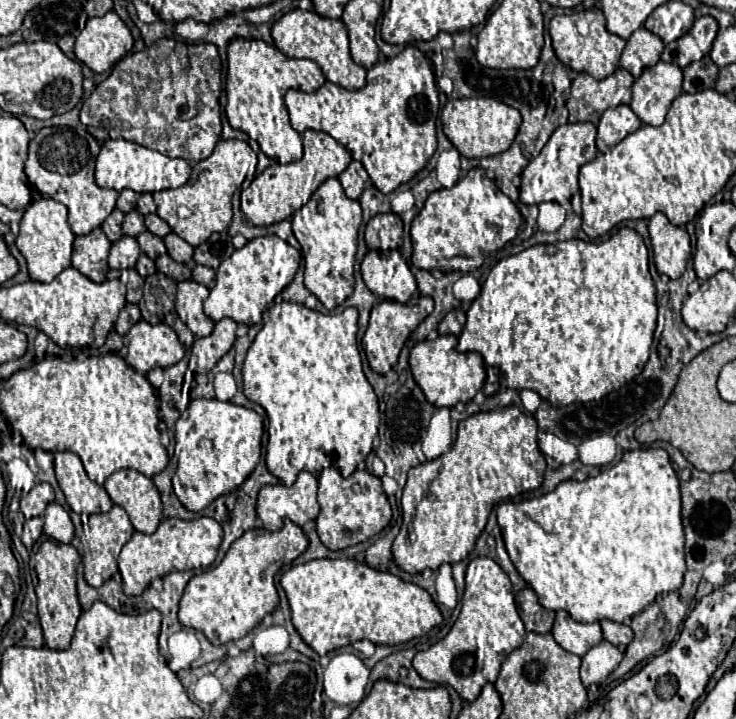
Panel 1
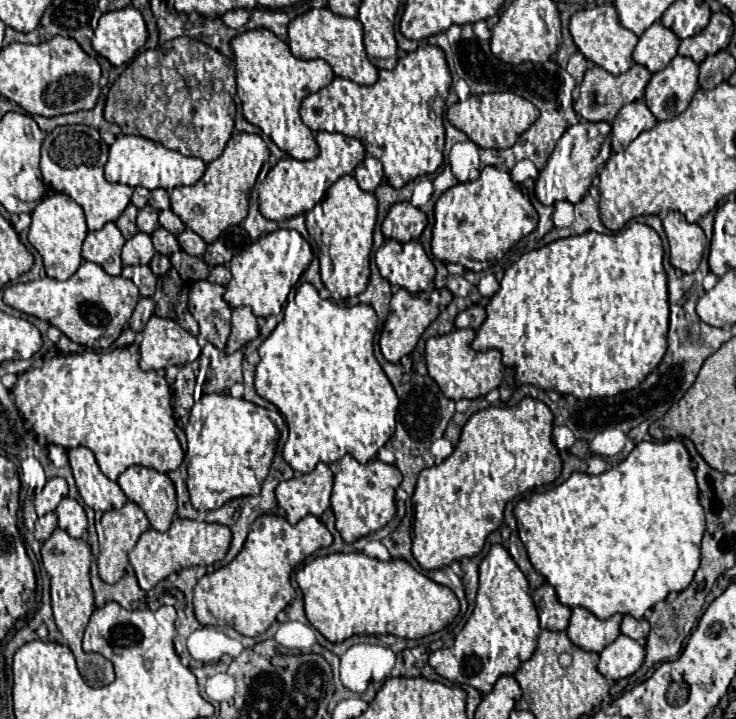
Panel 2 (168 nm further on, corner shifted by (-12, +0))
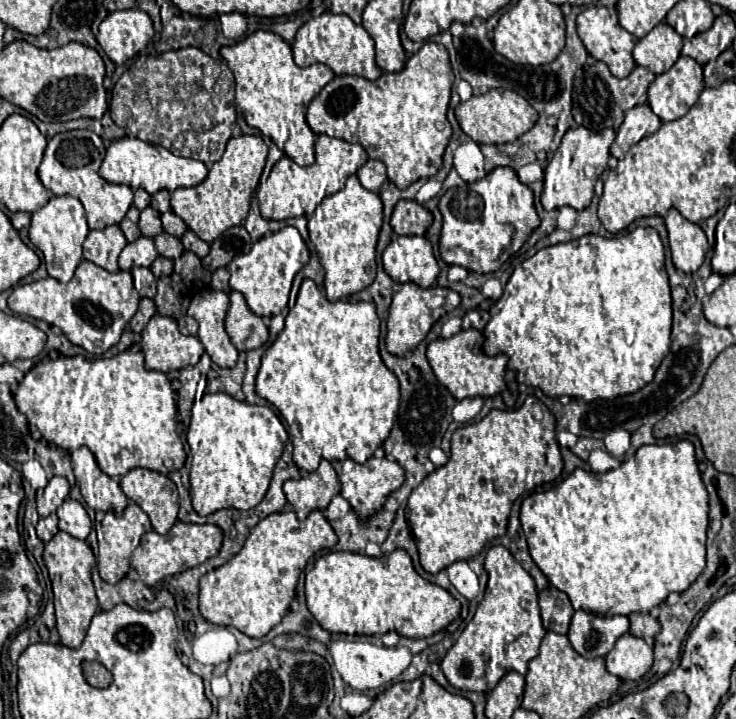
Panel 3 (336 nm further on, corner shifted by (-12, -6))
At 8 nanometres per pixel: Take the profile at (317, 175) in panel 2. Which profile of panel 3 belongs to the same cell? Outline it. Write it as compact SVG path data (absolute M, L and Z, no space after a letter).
M326 134L318 136L315 144L315 162L312 166L298 166L290 158L282 158L274 164L268 180L258 186L258 206L266 220L288 220L296 216L310 218L316 206L330 194L338 192L346 178L356 174L356 170L368 160L366 150L360 144L350 144L340 138L330 138Z

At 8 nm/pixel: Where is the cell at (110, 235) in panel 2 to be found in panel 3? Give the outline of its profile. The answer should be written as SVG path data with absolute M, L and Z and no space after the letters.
M108 226L104 230L90 230L84 242L84 258L108 272L120 272L118 254L126 244L128 242L118 226Z

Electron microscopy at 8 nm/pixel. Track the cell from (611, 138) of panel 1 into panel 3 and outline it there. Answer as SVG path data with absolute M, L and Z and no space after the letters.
M648 104L634 106L626 112L624 122L616 132L616 140L610 147L610 154L618 160L623 159L636 142L640 142L644 136L654 134L660 126L662 120L650 110Z

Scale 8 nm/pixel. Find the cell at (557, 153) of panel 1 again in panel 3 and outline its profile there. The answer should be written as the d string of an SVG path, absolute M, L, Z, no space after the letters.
M576 126L564 134L564 140L556 150L556 156L552 156L552 160L544 170L544 188L540 196L544 210L556 210L562 206L584 210L590 204L594 196L594 184L606 170L610 158L610 144L614 142L614 138L616 132L612 128L606 128L602 132L592 132L584 126Z

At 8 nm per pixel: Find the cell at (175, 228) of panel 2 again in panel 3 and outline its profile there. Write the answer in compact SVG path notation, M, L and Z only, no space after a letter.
M166 212L164 216L162 216L162 226L164 226L164 232L168 232L168 234L172 234L172 236L176 236L176 238L180 238L184 232L186 232L186 224L184 224L184 220L182 218L178 218L174 212Z

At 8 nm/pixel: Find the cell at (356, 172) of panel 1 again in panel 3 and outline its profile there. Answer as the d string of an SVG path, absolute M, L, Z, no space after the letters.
M368 160L358 172L356 172L358 180L362 182L362 186L370 192L380 192L382 184L386 182L386 168L380 160Z

